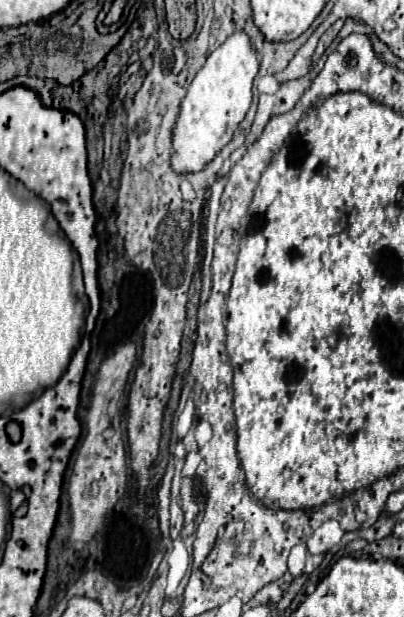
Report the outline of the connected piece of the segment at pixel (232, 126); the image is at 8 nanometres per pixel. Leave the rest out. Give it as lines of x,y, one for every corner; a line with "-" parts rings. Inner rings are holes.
245,32
231,34
215,52
209,54
205,66
197,72
181,100
181,112
173,126
171,170
175,174
199,172
211,162
225,144
231,142
237,126
251,106
251,86
259,70
259,56
251,48

